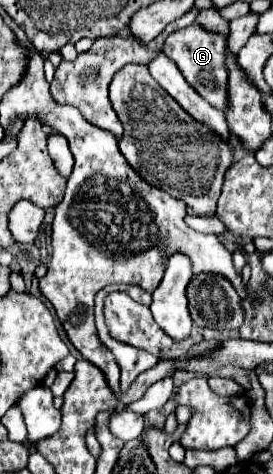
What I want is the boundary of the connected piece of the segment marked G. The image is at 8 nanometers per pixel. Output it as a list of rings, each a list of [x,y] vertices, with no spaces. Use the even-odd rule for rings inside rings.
[[[192,23],[190,27],[170,33],[164,41],[162,51],[178,65],[180,73],[188,85],[206,99],[216,109],[228,109],[228,67],[226,67],[226,37],[208,33],[200,25]]]

